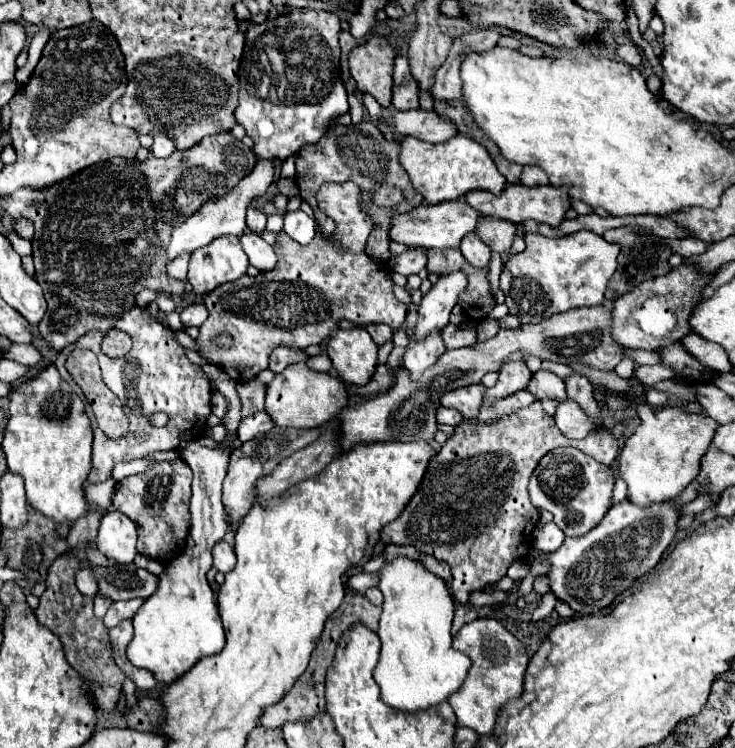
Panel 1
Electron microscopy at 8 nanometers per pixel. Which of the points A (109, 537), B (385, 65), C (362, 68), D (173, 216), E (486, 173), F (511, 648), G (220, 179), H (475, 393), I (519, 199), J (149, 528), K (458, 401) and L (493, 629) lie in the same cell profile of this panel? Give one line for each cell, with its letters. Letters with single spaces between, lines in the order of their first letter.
A
B C
D G
E
F L
H K
I
J

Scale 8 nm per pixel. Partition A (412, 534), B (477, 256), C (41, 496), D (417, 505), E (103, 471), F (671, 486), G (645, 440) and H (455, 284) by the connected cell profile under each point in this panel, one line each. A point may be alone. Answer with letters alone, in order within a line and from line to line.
A D
B
C
E
F G
H

